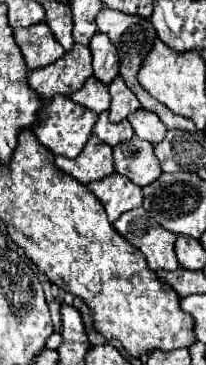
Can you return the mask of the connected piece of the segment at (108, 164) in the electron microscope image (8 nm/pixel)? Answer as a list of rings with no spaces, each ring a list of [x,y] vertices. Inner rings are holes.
[[[95,134],[91,136],[91,140],[85,144],[83,152],[77,158],[69,160],[65,156],[55,156],[55,164],[59,170],[77,178],[81,184],[101,180],[115,172],[111,146],[101,142]]]

